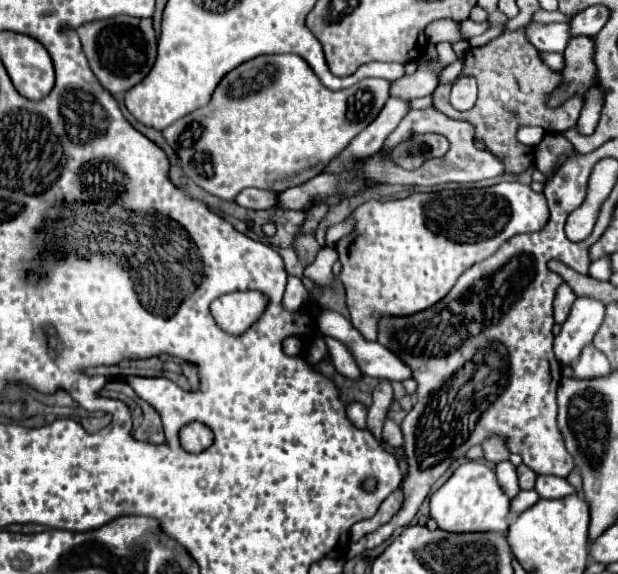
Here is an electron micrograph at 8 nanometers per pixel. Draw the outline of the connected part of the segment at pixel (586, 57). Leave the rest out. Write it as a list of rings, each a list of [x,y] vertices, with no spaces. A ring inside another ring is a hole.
[[[590,37],[570,39],[570,43],[566,45],[566,51],[562,53],[566,61],[566,67],[562,69],[562,87],[558,87],[554,95],[550,95],[554,109],[574,95],[574,91],[570,89],[570,83],[576,83],[576,85],[584,85],[586,81],[592,83],[596,75],[592,53],[594,53],[594,41]]]

